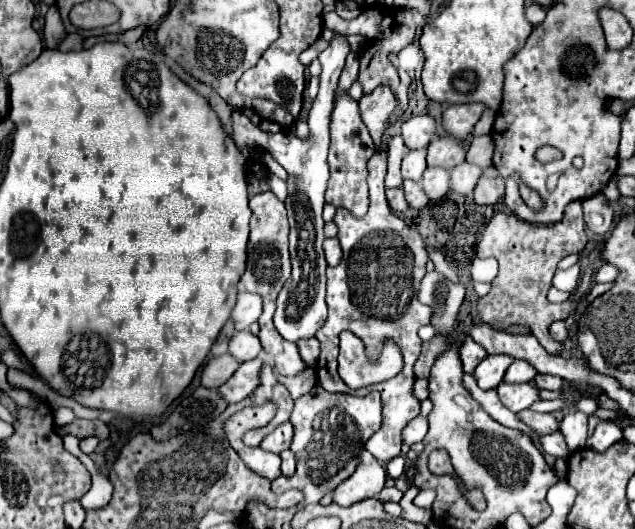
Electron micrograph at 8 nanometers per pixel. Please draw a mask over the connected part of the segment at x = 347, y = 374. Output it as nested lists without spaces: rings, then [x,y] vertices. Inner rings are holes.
[[[352,332],[340,334],[338,374],[354,390],[394,378],[402,370],[402,364],[402,352],[392,340],[384,344],[378,360],[370,360],[364,342],[358,336]]]

